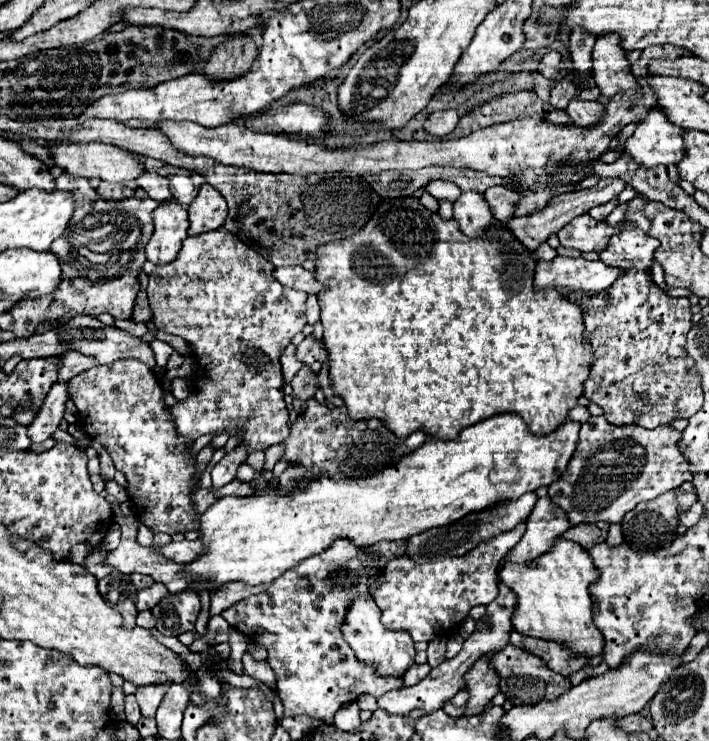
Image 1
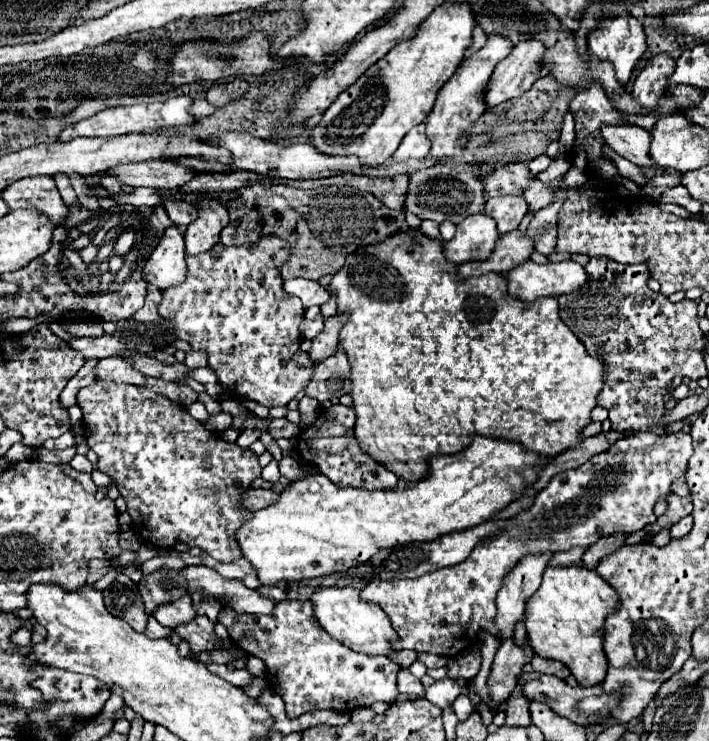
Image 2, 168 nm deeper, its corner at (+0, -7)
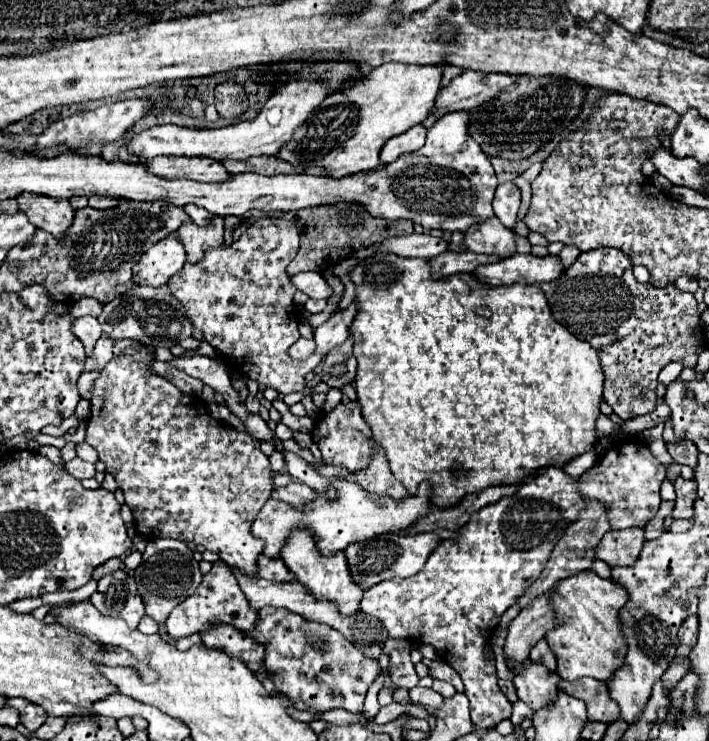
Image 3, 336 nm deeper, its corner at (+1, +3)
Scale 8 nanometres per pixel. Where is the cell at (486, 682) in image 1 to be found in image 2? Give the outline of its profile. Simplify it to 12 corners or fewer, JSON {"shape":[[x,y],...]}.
{"shape":[[504,639],[496,651],[488,689],[500,705],[514,691],[532,647]]}

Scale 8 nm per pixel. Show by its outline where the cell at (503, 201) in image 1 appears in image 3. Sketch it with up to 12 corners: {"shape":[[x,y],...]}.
{"shape":[[515,183],[497,187],[493,211],[505,227],[515,227],[521,191]]}

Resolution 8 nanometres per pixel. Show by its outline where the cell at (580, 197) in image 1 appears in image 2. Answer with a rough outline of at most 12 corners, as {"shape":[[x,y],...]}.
{"shape":[[512,231],[498,239],[490,259],[458,265],[468,279],[508,273],[528,261],[534,241]]}

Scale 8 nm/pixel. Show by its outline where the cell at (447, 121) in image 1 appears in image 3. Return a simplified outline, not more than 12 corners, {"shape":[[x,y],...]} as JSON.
{"shape":[[415,125],[387,141],[381,163],[421,149],[427,129]]}

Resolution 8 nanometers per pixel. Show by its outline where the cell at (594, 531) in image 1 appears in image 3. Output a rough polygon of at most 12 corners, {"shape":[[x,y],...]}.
{"shape":[[643,529],[607,531],[595,557],[609,567],[631,565],[645,543]]}

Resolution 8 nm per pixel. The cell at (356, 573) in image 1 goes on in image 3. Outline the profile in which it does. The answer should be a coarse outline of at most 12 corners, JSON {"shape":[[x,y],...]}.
{"shape":[[259,609],[275,689],[301,711],[363,711],[381,675],[337,629]]}

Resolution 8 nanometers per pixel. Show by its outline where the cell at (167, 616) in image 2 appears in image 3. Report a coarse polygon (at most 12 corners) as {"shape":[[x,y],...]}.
{"shape":[[223,561],[171,611],[179,639],[213,623],[247,631],[257,621]]}

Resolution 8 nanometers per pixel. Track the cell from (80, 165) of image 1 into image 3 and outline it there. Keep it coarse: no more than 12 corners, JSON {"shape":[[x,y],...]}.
{"shape":[[153,157],[157,177],[225,181],[229,173],[209,157]]}

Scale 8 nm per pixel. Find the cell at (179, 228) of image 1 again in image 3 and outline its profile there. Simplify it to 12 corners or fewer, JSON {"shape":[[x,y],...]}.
{"shape":[[177,233],[133,265],[137,285],[161,287],[185,265]]}

